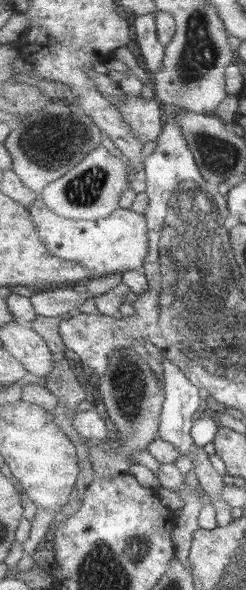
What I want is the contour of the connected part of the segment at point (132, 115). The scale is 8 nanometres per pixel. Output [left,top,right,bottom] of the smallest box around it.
[88,71,163,142]

